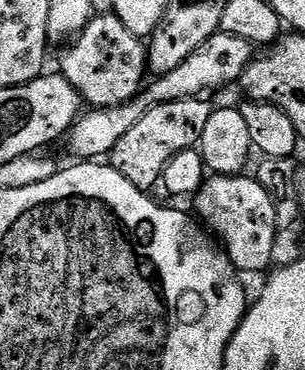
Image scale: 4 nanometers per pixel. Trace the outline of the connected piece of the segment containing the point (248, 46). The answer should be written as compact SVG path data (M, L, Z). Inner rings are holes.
M222 32L209 36L209 40L205 40L205 44L201 44L201 48L197 48L197 52L193 52L189 60L185 60L185 64L177 64L177 68L173 68L173 72L168 74L152 77L133 100L113 108L91 108L80 113L69 131L72 152L79 160L106 159L117 140L124 138L138 124L141 116L145 116L145 112L161 104L198 98L206 95L206 90L219 90L222 86L231 85L234 87L256 54L256 47L249 40L241 40L241 36L229 36Z

